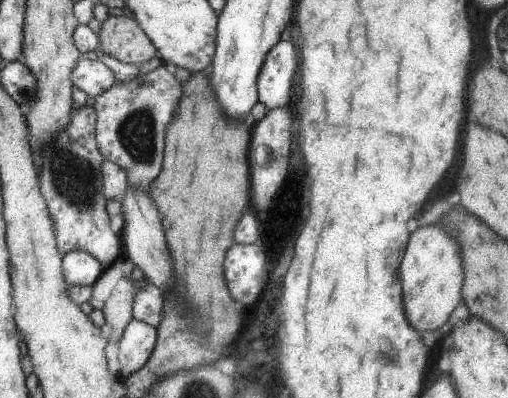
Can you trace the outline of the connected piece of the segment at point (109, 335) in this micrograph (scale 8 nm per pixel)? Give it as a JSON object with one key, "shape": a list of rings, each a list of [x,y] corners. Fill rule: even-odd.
{"shape":[[[121,277],[101,309],[104,314],[104,325],[99,328],[100,335],[106,343],[118,343],[124,328],[131,322],[133,297],[138,288],[131,284],[130,278]]]}

